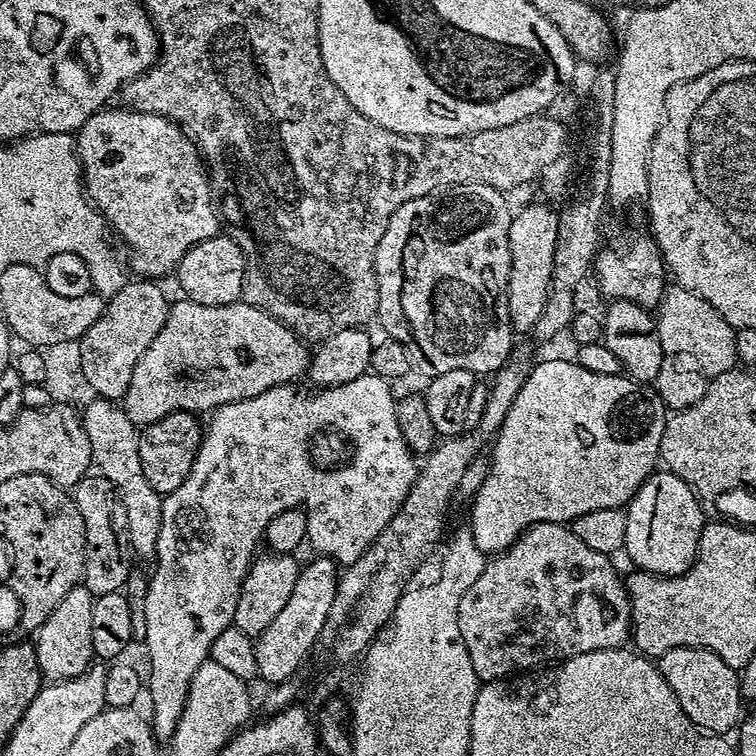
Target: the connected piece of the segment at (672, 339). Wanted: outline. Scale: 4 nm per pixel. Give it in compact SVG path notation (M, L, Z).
M669 285L656 308L657 332L667 353L691 353L702 362L702 372L712 379L731 371L736 359L736 330L705 299L684 287Z

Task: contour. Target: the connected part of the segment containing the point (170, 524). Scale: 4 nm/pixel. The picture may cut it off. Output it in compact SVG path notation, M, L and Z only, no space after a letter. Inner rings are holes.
M365 374L354 378L350 382L345 384L339 384L333 388L320 388L319 390L312 390L316 392L295 392L295 387L292 384L280 384L277 388L271 388L266 390L262 394L258 394L254 398L249 400L239 400L233 404L223 404L220 408L215 409L211 413L210 419L207 421L206 431L204 434L204 441L200 444L198 454L194 458L194 466L190 470L190 474L186 478L186 482L182 482L182 486L178 486L178 490L174 490L170 495L163 497L164 505L162 506L162 530L158 530L158 546L156 547L156 555L154 557L154 563L156 563L156 569L152 572L152 581L148 584L148 593L144 596L144 644L148 647L148 672L146 668L146 700L152 703L152 716L150 715L150 723L152 725L152 735L156 737L157 741L168 742L171 741L173 734L176 732L178 722L182 718L182 710L186 706L186 698L188 697L188 691L190 690L190 682L194 678L194 674L198 670L198 666L202 666L205 660L209 659L212 647L214 646L214 638L218 638L218 634L222 634L222 630L233 627L232 619L234 618L234 610L238 606L238 598L240 597L240 591L242 590L242 582L244 576L248 572L248 569L254 559L254 553L257 551L256 543L261 543L262 537L267 533L268 523L272 521L275 516L282 514L283 512L290 512L296 509L303 509L306 513L306 519L308 521L308 531L306 533L307 543L312 543L312 548L324 558L331 558L337 565L347 566L354 563L358 558L362 558L362 554L367 550L369 546L382 534L382 530L386 530L386 526L399 512L403 509L406 498L410 494L410 490L414 486L416 481L416 475L418 473L418 460L417 457L406 446L406 442L402 438L402 430L398 426L398 418L396 417L396 402L397 397L392 396L389 381L383 377L375 374Z

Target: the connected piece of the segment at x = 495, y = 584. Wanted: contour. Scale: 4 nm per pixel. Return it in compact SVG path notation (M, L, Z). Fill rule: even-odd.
M533 524L511 546L504 549L503 552L493 555L487 561L485 569L482 570L478 580L469 586L469 589L462 595L460 605L456 611L458 614L458 630L462 634L462 642L468 651L468 660L476 671L477 680L481 682L503 680L513 674L524 674L529 670L551 665L553 662L570 660L578 654L590 654L598 650L627 645L632 630L632 607L628 601L628 589L625 581L622 576L620 580L615 566L611 564L612 562L609 557L604 556L601 552L590 550L590 546L586 546L586 542L582 542L582 538L578 538L572 533L571 527L563 524Z

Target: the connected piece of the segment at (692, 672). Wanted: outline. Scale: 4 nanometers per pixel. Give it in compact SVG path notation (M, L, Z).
M671 648L658 658L662 678L674 690L685 714L697 728L709 734L728 734L741 723L742 699L740 678L737 669L732 668L718 654L705 648Z

